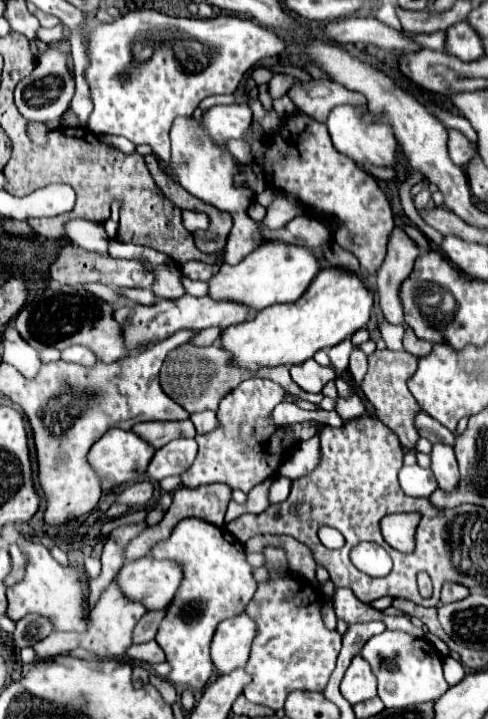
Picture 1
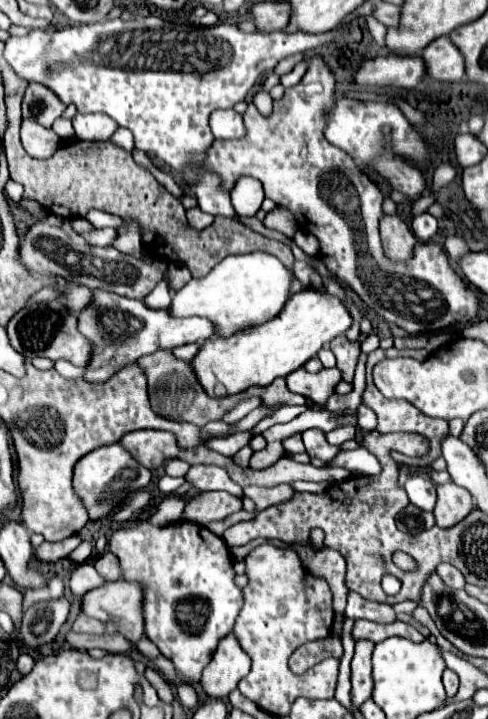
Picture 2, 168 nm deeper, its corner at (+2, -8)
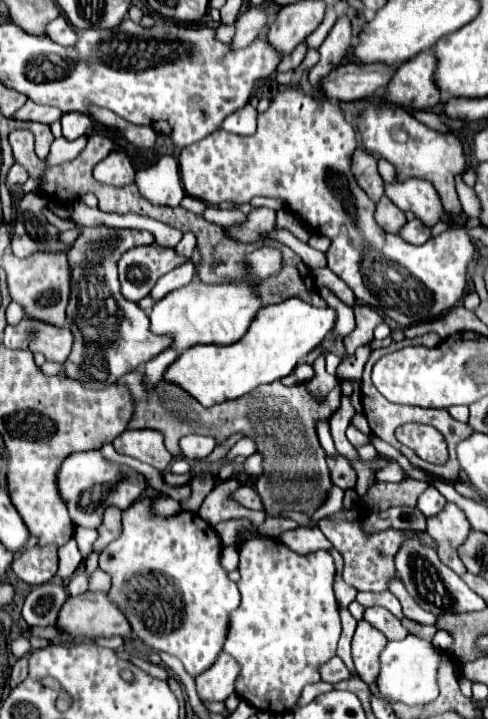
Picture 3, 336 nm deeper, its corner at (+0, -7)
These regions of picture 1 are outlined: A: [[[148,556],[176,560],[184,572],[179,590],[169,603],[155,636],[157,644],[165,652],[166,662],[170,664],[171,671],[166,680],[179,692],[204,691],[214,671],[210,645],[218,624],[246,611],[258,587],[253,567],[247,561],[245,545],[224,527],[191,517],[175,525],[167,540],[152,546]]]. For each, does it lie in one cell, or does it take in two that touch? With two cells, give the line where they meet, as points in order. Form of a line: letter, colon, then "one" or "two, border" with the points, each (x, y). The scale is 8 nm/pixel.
A: one

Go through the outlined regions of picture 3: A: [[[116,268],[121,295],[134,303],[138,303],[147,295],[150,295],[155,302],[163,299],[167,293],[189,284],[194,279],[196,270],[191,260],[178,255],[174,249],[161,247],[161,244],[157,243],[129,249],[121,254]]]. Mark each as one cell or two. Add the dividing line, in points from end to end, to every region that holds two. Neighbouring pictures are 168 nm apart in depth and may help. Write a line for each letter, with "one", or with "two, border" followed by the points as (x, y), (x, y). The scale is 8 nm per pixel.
A: two, border (187, 260), (163, 274), (153, 285), (150, 294)

